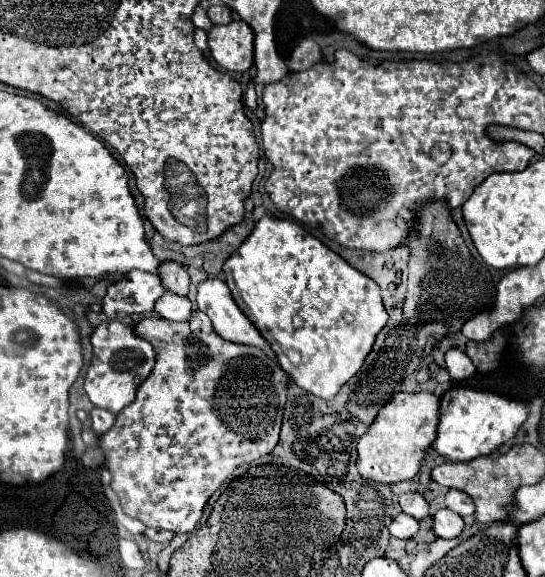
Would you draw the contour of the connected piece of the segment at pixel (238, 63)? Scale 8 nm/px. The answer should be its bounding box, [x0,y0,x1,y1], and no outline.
[207,20,253,72]

